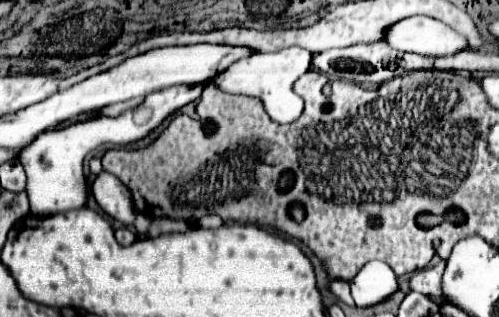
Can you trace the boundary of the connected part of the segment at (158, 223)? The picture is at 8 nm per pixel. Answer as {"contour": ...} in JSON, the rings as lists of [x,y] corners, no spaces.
{"contour":[[[153,218],[149,230],[147,230],[147,236],[149,238],[155,238],[155,236],[161,236],[161,234],[169,234],[169,232],[187,232],[191,228],[189,222],[185,220],[169,220],[169,218]]]}

